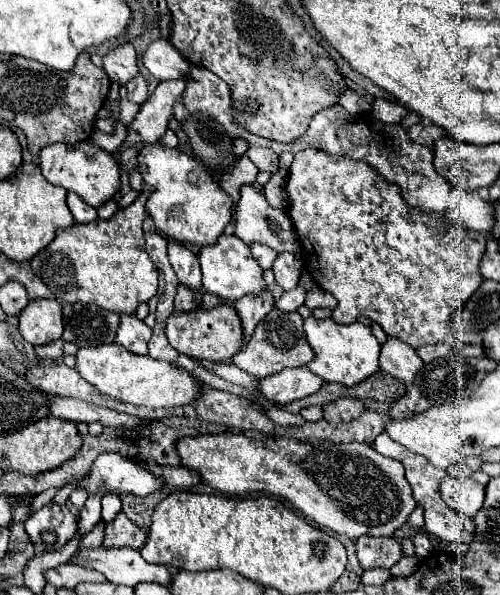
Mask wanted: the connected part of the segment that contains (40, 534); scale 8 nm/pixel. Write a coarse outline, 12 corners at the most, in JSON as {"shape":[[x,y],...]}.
{"shape":[[49,503],[25,521],[37,551],[59,551],[79,535],[67,505]]}

